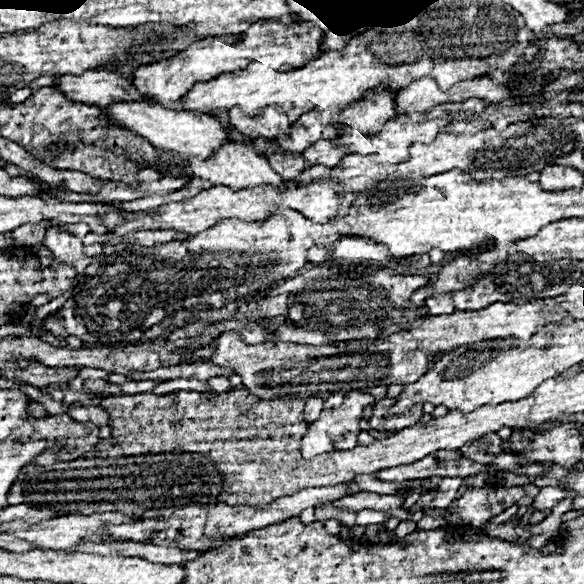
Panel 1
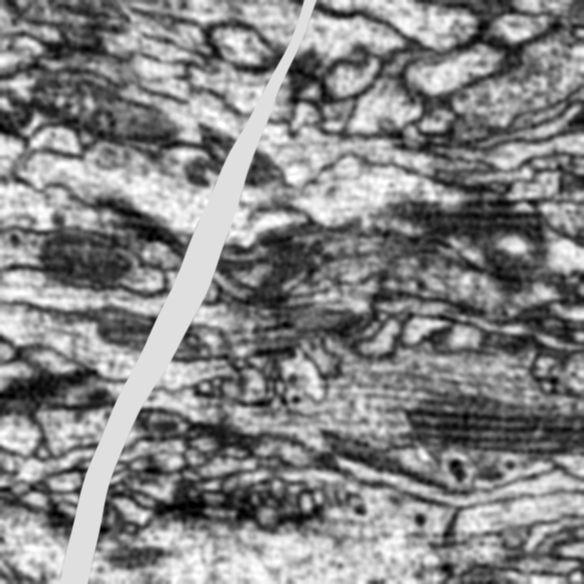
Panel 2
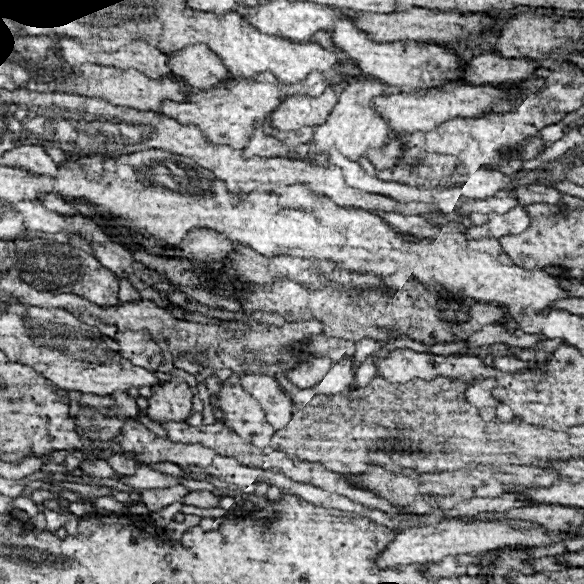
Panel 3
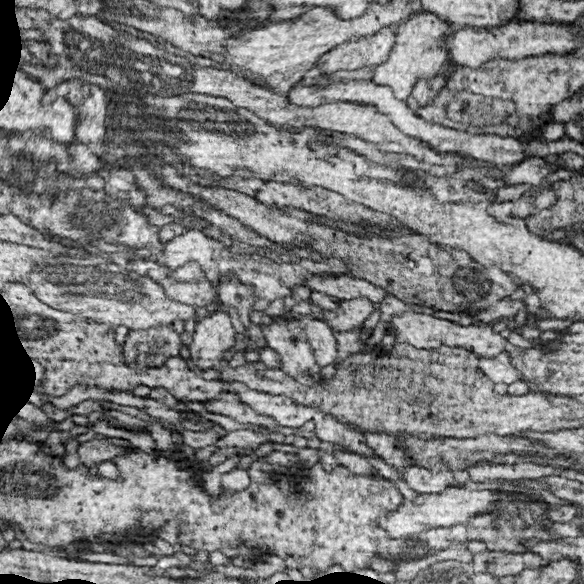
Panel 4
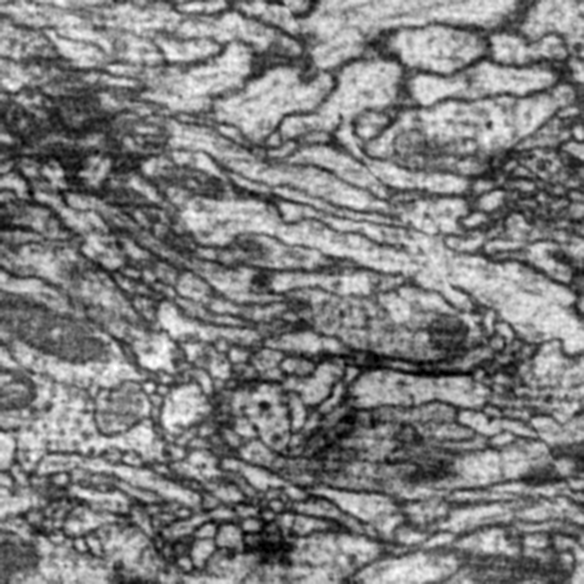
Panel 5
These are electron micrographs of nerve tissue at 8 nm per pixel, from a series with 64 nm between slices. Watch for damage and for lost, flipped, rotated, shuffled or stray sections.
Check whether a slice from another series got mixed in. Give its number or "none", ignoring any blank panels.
none

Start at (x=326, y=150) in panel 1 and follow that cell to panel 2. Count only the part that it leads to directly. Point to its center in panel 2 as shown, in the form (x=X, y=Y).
(x=305, y=114)

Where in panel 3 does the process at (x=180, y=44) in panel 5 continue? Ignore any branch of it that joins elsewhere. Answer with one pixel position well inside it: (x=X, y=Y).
(x=202, y=69)

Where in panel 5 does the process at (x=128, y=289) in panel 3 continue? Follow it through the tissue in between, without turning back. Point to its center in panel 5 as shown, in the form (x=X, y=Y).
(x=147, y=307)

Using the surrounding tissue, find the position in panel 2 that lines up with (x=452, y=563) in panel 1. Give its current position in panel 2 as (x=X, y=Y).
(x=195, y=538)

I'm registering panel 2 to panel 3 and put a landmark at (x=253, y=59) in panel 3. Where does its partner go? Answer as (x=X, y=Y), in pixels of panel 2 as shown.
(x=287, y=30)

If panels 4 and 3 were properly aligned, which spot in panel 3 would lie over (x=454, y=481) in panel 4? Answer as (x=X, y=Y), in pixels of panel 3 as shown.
(x=441, y=516)

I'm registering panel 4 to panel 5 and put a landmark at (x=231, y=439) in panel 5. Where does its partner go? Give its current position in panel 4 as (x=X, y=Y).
(x=261, y=375)

